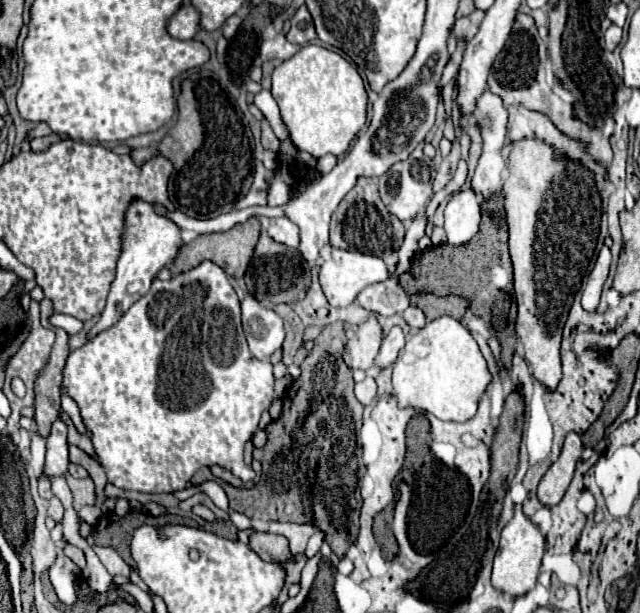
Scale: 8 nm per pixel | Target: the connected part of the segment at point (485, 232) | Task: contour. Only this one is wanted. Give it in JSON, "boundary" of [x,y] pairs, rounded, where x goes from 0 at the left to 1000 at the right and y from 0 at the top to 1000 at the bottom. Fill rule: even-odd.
{"boundary":[[[773,313],[764,326],[755,326],[752,343],[755,343],[755,359],[742,392],[736,392],[730,401],[689,398],[689,401],[677,401],[661,411],[652,411],[648,427],[642,431],[639,450],[623,450],[623,463],[639,480],[673,476],[680,483],[714,480],[720,486],[730,486],[736,509],[761,525],[764,538],[780,558],[783,564],[780,587],[795,607],[798,584],[805,577],[805,561],[808,561],[808,545],[805,545],[808,496],[805,496],[805,476],[802,476],[802,440],[798,440],[795,405],[792,405],[792,365],[789,365],[789,336],[786,336],[783,316]]]}

